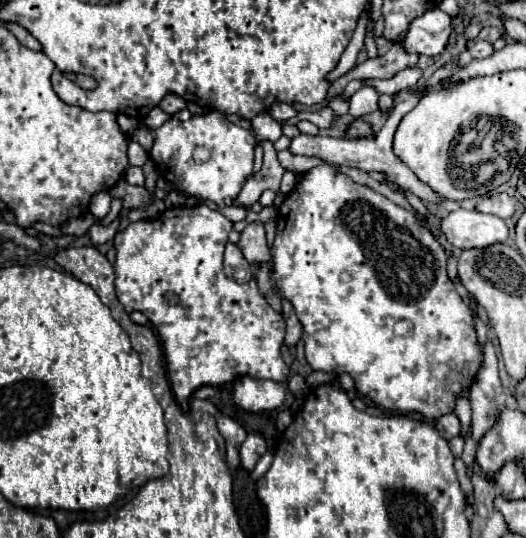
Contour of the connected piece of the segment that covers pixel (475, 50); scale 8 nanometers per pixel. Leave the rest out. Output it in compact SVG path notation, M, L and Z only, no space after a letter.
M477 40L475 46L469 50L473 58L489 58L493 54L493 46L489 42L483 42L483 40Z

